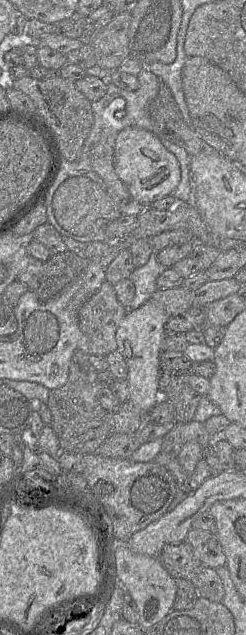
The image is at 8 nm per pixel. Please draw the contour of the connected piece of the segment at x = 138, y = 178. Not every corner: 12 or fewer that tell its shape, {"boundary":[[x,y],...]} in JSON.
{"boundary":[[136,126],[118,133],[113,166],[143,206],[172,195],[176,156]]}

